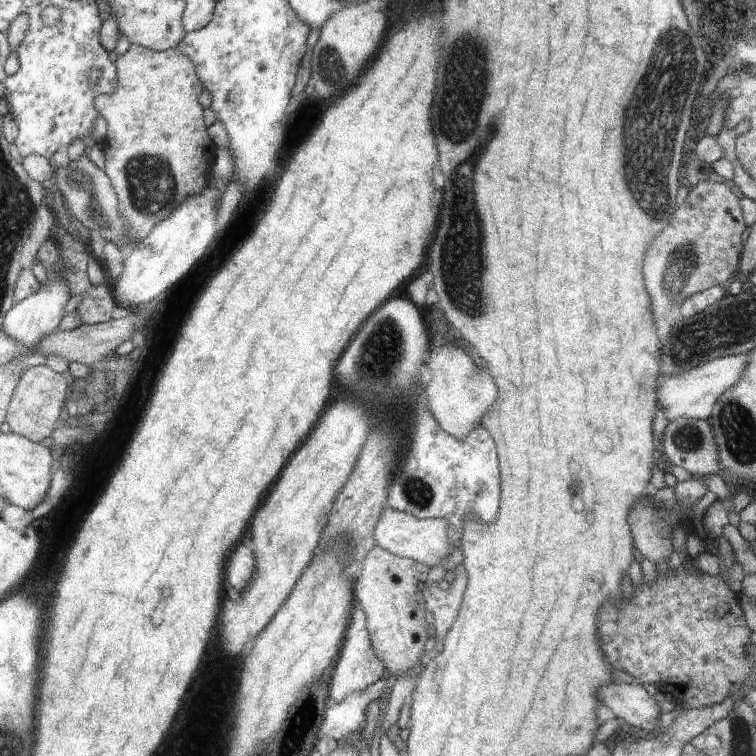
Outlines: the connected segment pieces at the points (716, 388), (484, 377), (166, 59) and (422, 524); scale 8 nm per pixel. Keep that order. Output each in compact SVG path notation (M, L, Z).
M747 353L728 355L701 362L680 374L672 376L659 374L655 388L657 406L664 411L668 422L678 417L708 421L715 402L741 379L747 362Z
M448 340L431 342L428 368L432 378L423 390L434 418L444 432L463 439L476 425L481 424L481 416L496 402L497 384L486 368L478 368L464 349Z
M131 44L129 50L117 58L116 68L117 83L114 92L110 94L99 94L95 100L95 106L98 108L99 115L106 120L107 124L107 133L102 142L106 158L103 171L110 178L118 199L119 213L126 221L126 239L132 242L132 245L138 245L149 236L151 230L155 228L155 225L158 225L166 217L170 217L188 197L204 193L204 190L206 190L206 174L208 174L208 168L212 164L212 148L214 148L214 142L212 142L212 138L206 132L204 114L202 114L205 108L202 108L200 102L198 102L198 96L202 92L203 83L200 82L198 71L195 69L195 63L188 55L185 55L177 48L169 48L165 51L156 52L137 44Z
M386 506L376 523L374 537L376 544L384 550L433 567L442 563L443 558L447 558L448 550L452 550L450 542L454 538L455 532L450 530L450 526L450 522L446 519L419 519Z

